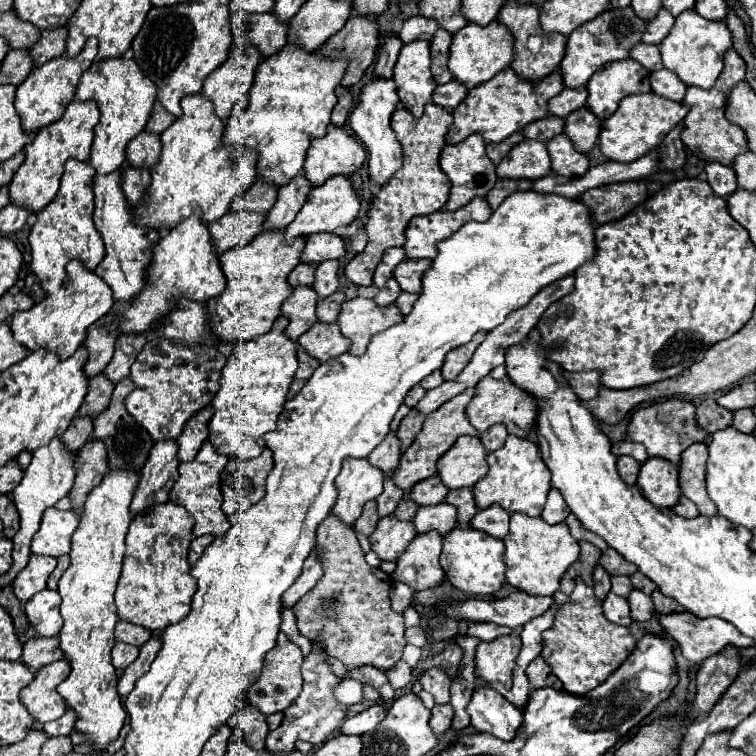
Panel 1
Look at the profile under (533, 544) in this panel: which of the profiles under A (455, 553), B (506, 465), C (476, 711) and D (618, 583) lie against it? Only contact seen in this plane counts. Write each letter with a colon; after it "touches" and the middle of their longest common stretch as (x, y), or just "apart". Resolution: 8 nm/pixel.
A: touches (504, 560)
B: touches (541, 509)
C: apart
D: apart

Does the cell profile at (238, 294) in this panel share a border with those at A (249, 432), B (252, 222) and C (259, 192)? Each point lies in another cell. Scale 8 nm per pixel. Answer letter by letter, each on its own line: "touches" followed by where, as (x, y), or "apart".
A: touches (260, 334)
B: touches (249, 241)
C: touches (275, 200)

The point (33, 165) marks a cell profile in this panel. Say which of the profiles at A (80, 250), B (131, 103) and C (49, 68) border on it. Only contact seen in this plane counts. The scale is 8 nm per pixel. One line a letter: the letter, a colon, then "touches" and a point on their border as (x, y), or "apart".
A: touches (60, 180)
B: touches (95, 125)
C: touches (56, 120)

